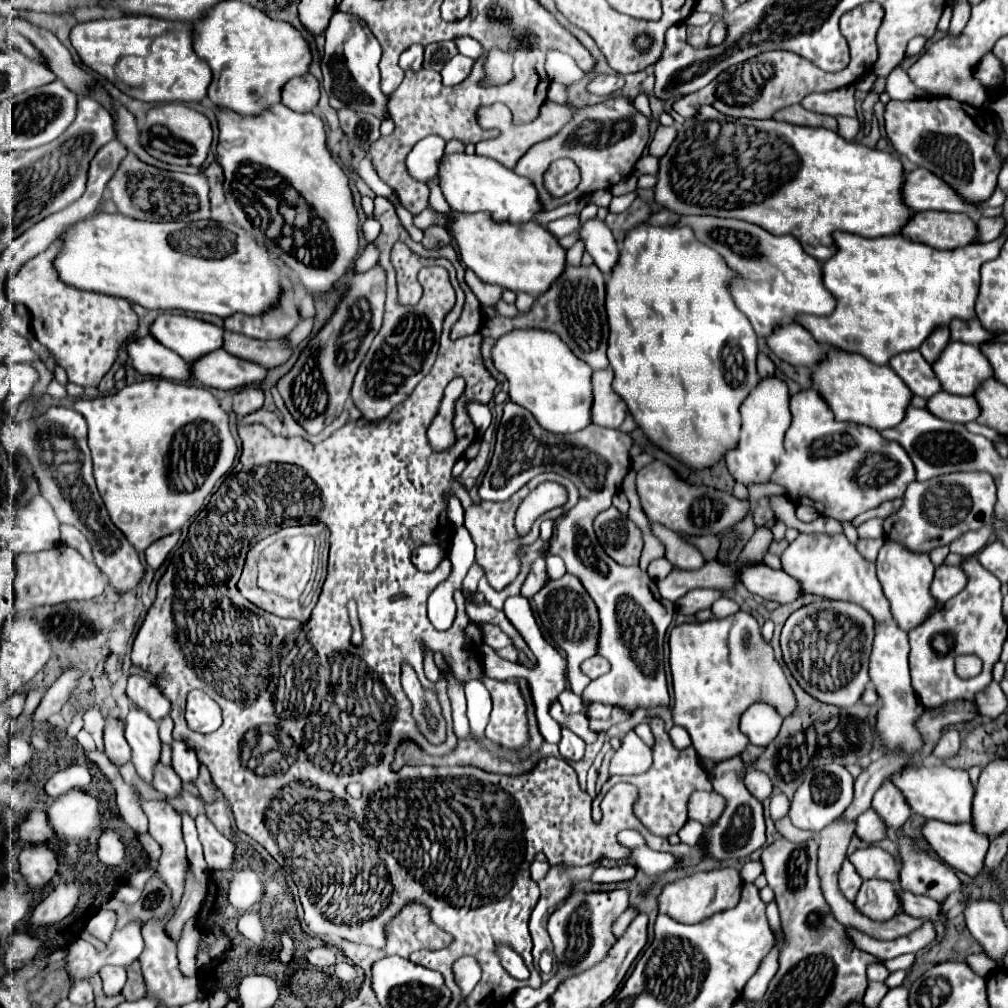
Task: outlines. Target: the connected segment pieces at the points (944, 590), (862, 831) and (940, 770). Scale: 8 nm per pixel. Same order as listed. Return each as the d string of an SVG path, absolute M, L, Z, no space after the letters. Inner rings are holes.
M939 566L931 582L931 596L937 600L937 604L943 604L957 592L961 592L965 584L967 580L959 566Z
M871 810L863 812L863 816L859 816L859 820L855 820L855 824L857 824L855 836L865 844L875 844L875 842L887 838L887 828L883 828L883 822Z
M945 764L935 766L907 766L895 774L889 776L889 780L901 790L903 798L907 800L907 806L923 816L943 822L971 822L971 802L973 802L973 786L969 782L969 776L965 770L949 768Z

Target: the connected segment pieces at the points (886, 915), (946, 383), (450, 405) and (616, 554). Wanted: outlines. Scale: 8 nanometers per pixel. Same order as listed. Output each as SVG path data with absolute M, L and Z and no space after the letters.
M865 880L855 896L855 908L875 922L887 922L899 912L897 886L885 880Z
M955 340L947 342L931 368L941 388L959 396L973 396L975 386L993 378L993 370L979 348Z
M453 379L449 388L445 389L439 410L427 430L427 440L431 450L447 452L455 444L453 434L453 416L455 416L455 402L465 392L464 379Z
M611 506L611 508L603 510L595 518L593 528L595 528L599 544L615 562L619 562L623 566L639 564L639 556L641 556L641 548L643 548L641 532L617 508Z

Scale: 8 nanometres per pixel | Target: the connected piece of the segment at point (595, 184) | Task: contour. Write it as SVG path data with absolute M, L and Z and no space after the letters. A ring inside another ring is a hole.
M619 96L615 100L605 100L601 104L583 106L583 108L571 106L571 104L567 104L567 106L571 108L571 120L555 136L533 144L519 158L519 162L513 168L515 174L525 176L535 184L543 210L553 210L561 204L567 204L575 198L583 198L583 196L597 192L597 190L607 190L613 184L617 184L619 180L627 178L649 142L649 118L643 116L633 106L631 98ZM557 158L571 158L581 168L579 188L575 192L569 192L563 198L553 198L543 188L543 172Z

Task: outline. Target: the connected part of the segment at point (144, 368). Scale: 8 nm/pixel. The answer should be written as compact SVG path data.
M139 336L125 344L129 364L139 372L175 382L191 382L191 364L159 344L153 336Z

